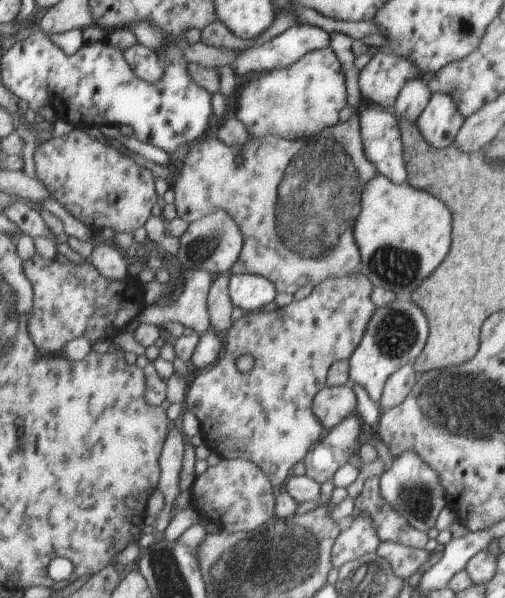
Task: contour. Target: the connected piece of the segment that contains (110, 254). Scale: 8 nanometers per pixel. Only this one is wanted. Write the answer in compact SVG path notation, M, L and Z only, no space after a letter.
M112 241L105 242L105 244L95 246L90 255L91 264L105 280L117 282L117 280L125 280L129 276L127 262L119 249Z

